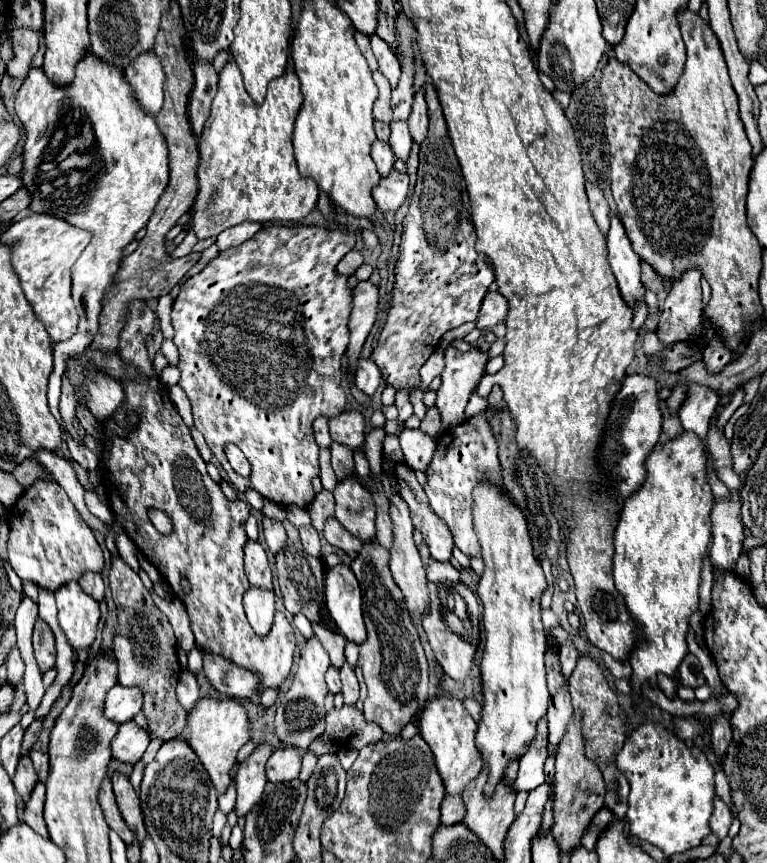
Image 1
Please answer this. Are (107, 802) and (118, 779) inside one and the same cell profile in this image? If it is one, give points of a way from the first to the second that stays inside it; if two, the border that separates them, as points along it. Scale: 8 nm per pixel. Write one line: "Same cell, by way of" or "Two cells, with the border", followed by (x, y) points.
Two cells, with the border (111, 775), (112, 787), (122, 819), (135, 835), (135, 839)

